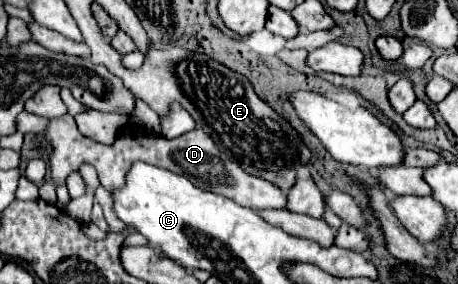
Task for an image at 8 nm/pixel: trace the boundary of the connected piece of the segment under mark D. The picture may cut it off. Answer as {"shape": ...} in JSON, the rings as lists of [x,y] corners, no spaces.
{"shape":[[[71,114],[63,118],[53,118],[45,130],[45,140],[49,144],[49,166],[51,166],[51,180],[61,186],[69,172],[77,170],[81,162],[89,162],[97,168],[99,180],[107,190],[119,190],[127,180],[127,170],[131,170],[131,162],[147,162],[159,168],[173,170],[175,174],[183,174],[195,186],[217,192],[225,198],[235,200],[239,206],[247,206],[251,210],[287,210],[287,192],[279,190],[273,182],[265,182],[263,178],[255,178],[247,174],[239,164],[231,162],[213,142],[213,138],[203,132],[199,126],[191,132],[185,132],[179,138],[167,140],[163,136],[151,136],[149,132],[139,132],[139,128],[129,128],[121,136],[117,136],[113,146],[99,144],[87,136],[83,136]]]}

